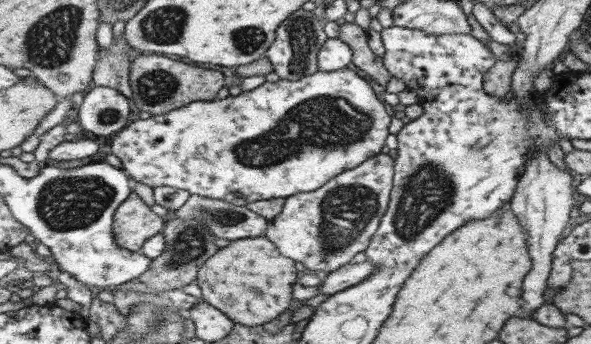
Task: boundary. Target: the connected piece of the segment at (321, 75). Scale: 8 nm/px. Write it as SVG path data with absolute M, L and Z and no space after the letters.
M347 67L336 71L319 69L312 75L296 81L287 79L280 79L276 82L265 81L252 91L242 92L237 96L228 95L220 101L194 101L194 103L189 103L187 106L167 114L152 115L146 119L136 118L130 127L125 127L123 131L111 139L110 146L112 153L120 159L123 169L130 175L132 182L139 181L152 188L175 187L176 189L184 189L184 191L188 190L191 195L222 199L228 203L245 206L248 202L280 199L280 197L288 198L292 195L316 191L325 186L330 179L336 178L337 175L353 170L355 167L361 166L367 159L382 154L386 150L386 139L390 135L390 123L392 123L392 115L388 113L386 105L374 93L372 85L364 77L360 77L356 71Z

